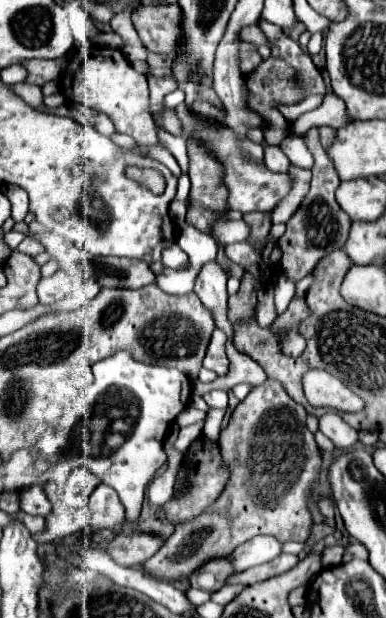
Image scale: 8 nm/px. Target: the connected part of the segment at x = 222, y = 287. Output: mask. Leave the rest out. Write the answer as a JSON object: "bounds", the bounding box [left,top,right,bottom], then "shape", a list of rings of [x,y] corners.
{"bounds":[194,260,234,342],"shape":[[[214,260],[214,262],[202,266],[202,272],[198,274],[194,292],[200,298],[200,302],[212,312],[216,328],[220,328],[228,336],[228,340],[232,342],[234,340],[234,328],[232,328],[232,324],[228,320],[226,280],[228,280],[228,274]]]}

